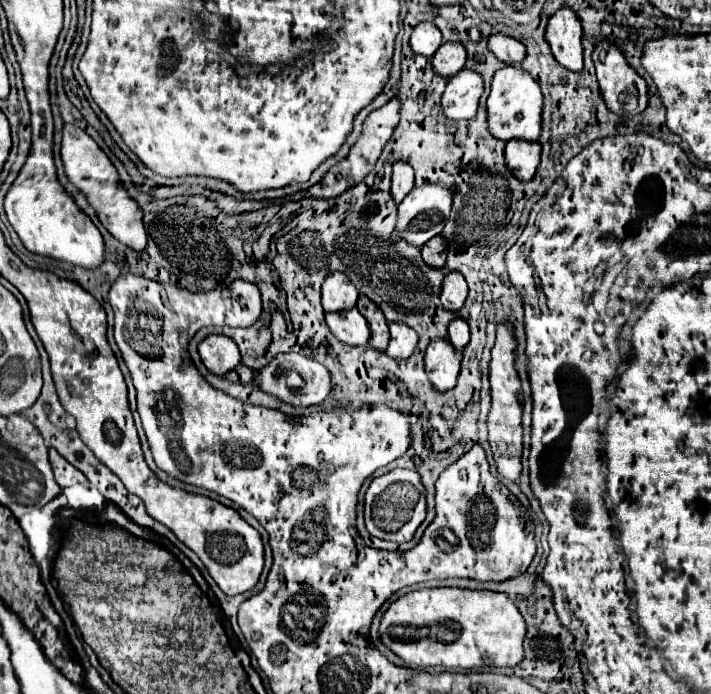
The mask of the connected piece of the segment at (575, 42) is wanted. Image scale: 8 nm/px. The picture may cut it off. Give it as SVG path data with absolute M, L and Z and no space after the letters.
M561 9L547 23L545 39L551 45L553 57L569 71L581 71L583 47L581 47L581 25L571 9Z

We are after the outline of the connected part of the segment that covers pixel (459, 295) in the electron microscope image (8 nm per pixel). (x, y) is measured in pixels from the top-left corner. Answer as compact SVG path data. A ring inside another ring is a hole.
M457 271L447 273L447 277L443 279L443 289L441 289L443 307L457 313L463 307L465 297L467 297L467 283L465 283L463 275Z

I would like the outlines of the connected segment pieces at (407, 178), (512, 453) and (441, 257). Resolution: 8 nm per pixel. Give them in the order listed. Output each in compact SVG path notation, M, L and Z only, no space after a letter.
M397 161L393 165L393 181L391 181L391 197L395 203L401 203L407 193L413 189L413 169L409 163Z
M503 321L497 325L497 343L491 351L489 361L489 383L491 383L491 411L487 419L487 433L489 445L497 463L497 473L505 479L517 481L521 475L521 451L523 451L523 429L521 429L521 381L513 367L513 351L515 351L515 337L511 321Z
M433 237L429 243L425 243L421 247L421 257L433 269L445 267L445 259L447 259L447 243L445 243L445 239L443 237Z

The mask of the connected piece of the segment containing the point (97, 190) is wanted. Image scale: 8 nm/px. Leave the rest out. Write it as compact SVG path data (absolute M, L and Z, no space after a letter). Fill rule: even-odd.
M65 125L63 129L63 145L61 145L61 159L65 165L65 175L69 181L87 197L91 207L97 211L99 221L103 227L127 247L135 251L143 251L147 247L147 233L143 227L143 215L137 203L127 195L127 191L119 185L119 173L103 153L103 149L79 127Z

